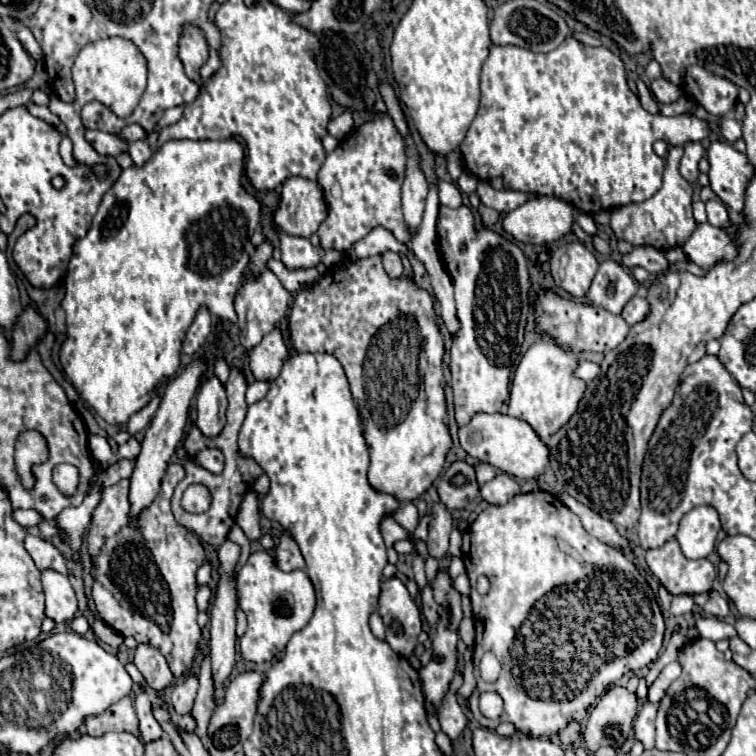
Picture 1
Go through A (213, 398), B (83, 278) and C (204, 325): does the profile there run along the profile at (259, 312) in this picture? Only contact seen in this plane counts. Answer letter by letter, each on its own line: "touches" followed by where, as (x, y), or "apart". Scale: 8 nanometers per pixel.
A: apart
B: touches (233, 300)
C: apart

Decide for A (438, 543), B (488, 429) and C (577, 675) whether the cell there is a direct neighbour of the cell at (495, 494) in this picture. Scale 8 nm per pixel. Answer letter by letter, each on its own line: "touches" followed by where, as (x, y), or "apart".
A: apart
B: touches (509, 474)
C: touches (506, 502)

